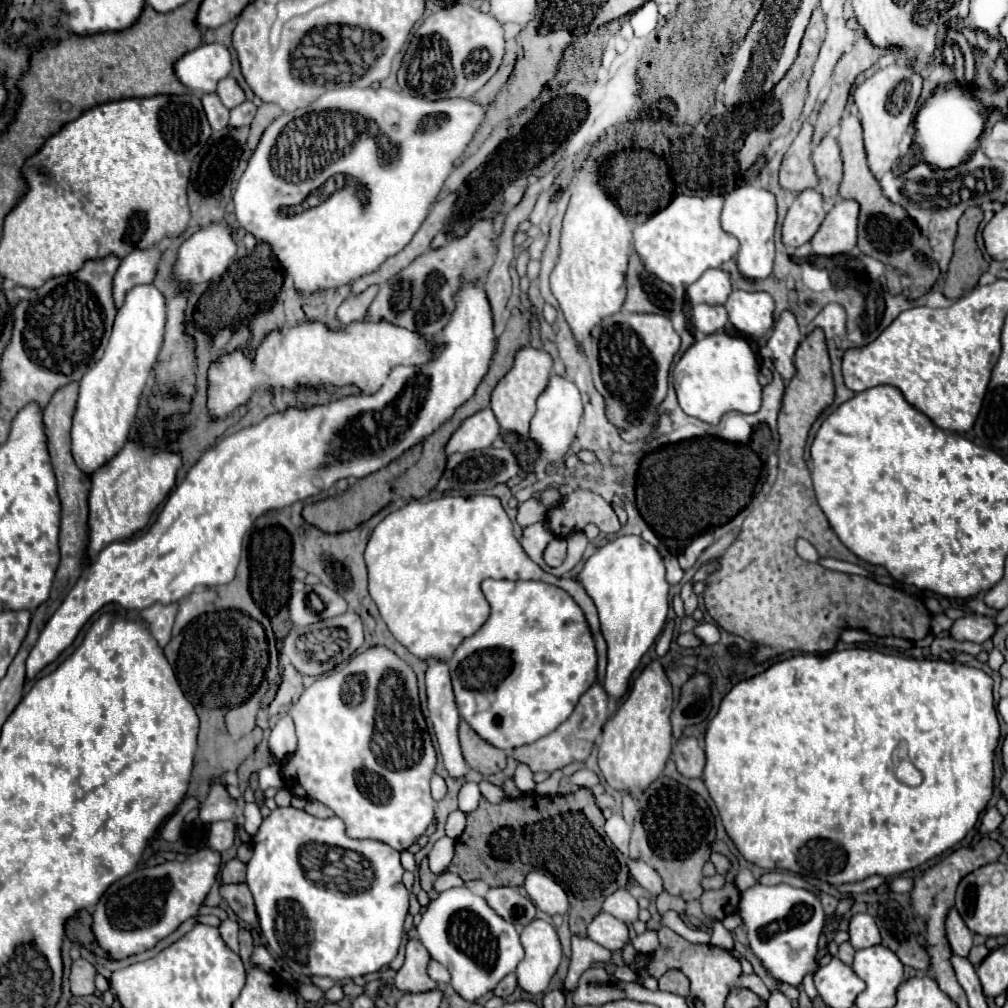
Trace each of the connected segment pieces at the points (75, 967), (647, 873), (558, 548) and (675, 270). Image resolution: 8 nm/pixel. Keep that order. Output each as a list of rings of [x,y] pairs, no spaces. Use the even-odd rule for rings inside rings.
[[[84,958],[74,960],[74,964],[72,964],[72,974],[70,974],[72,994],[74,994],[76,998],[78,998],[78,996],[94,994],[94,992],[96,992],[94,978],[96,978],[96,966],[94,966],[94,964],[90,964],[90,962],[84,960]]]
[[[630,860],[628,868],[630,868],[630,874],[638,880],[638,884],[642,888],[646,888],[650,892],[652,898],[656,898],[658,894],[664,892],[664,882],[662,882],[662,878],[658,876],[658,872],[654,868],[644,864],[642,860]]]
[[[554,538],[544,552],[544,560],[548,566],[560,566],[564,558],[566,558],[566,540]]]
[[[680,194],[664,210],[634,228],[632,248],[640,254],[640,260],[650,274],[656,274],[656,278],[670,286],[686,290],[704,274],[704,270],[720,268],[738,252],[738,240],[720,226],[720,210],[722,196],[696,198]]]

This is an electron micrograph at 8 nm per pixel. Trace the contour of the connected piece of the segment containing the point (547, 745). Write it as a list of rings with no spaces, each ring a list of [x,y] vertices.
[[[594,684],[578,702],[576,710],[572,712],[572,716],[562,722],[552,734],[532,742],[532,744],[526,744],[526,746],[520,746],[520,748],[514,748],[510,752],[510,756],[520,762],[520,764],[526,764],[530,766],[532,772],[554,772],[554,770],[562,770],[564,766],[572,764],[572,762],[584,762],[592,748],[594,748],[594,740],[600,736],[602,732],[602,726],[604,726],[604,720],[608,718],[608,712],[610,712],[610,698],[606,696],[602,684]]]

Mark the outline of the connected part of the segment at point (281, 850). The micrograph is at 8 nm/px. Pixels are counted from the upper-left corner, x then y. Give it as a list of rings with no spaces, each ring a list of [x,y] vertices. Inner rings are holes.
[[[288,806],[276,808],[252,838],[246,884],[254,896],[262,936],[294,974],[350,980],[378,972],[398,954],[410,896],[402,884],[402,874],[404,868],[398,850],[376,840],[348,838],[344,822],[338,816],[320,820],[304,810]],[[324,844],[330,846],[330,854],[326,856],[328,862],[324,862]]]

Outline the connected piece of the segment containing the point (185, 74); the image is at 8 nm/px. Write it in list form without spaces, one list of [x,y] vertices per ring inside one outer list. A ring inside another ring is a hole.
[[[202,44],[184,54],[174,64],[174,74],[190,92],[212,94],[220,78],[226,78],[232,68],[232,58],[222,44]]]

